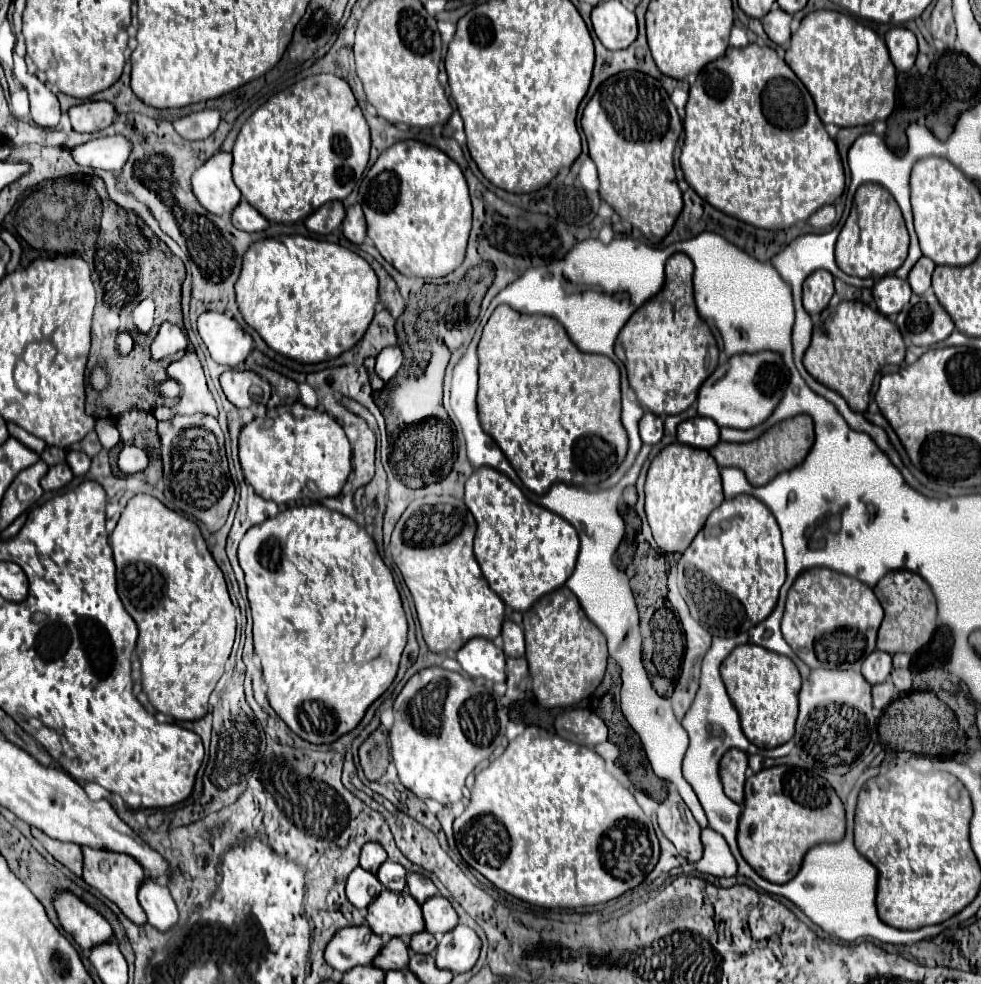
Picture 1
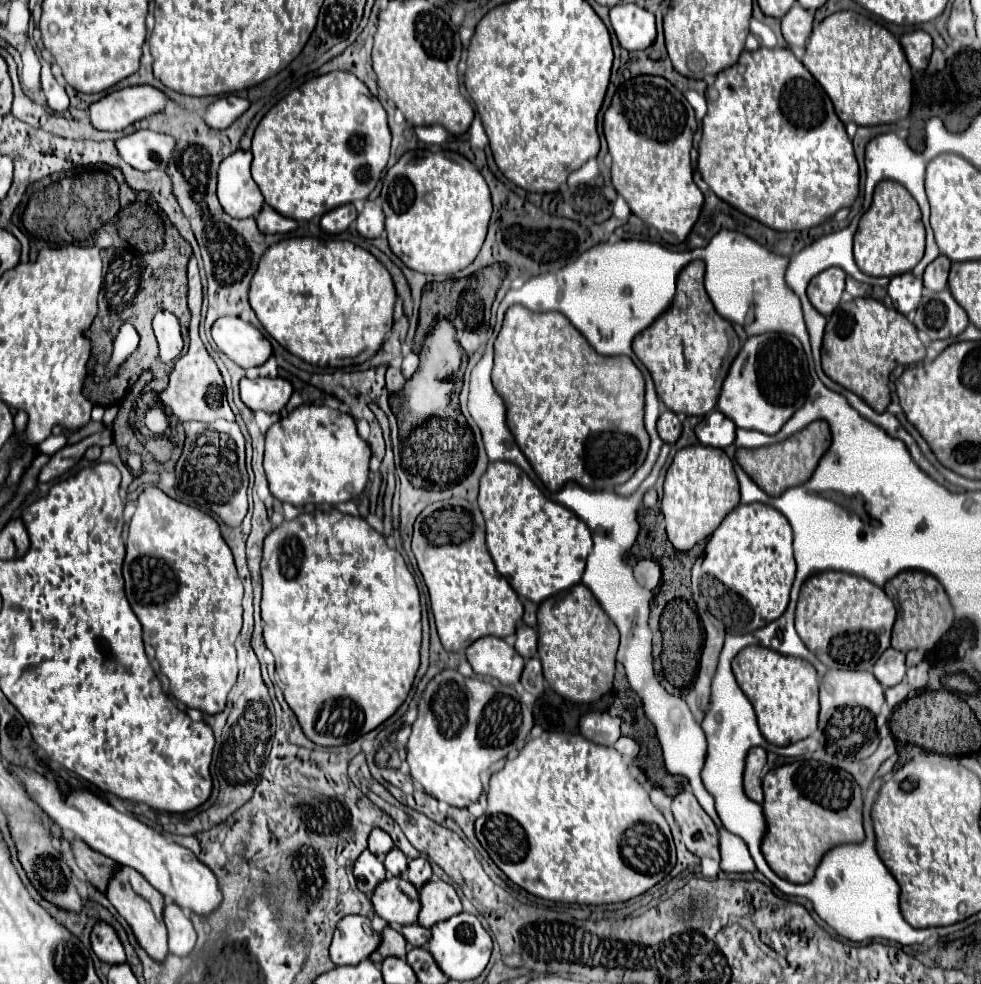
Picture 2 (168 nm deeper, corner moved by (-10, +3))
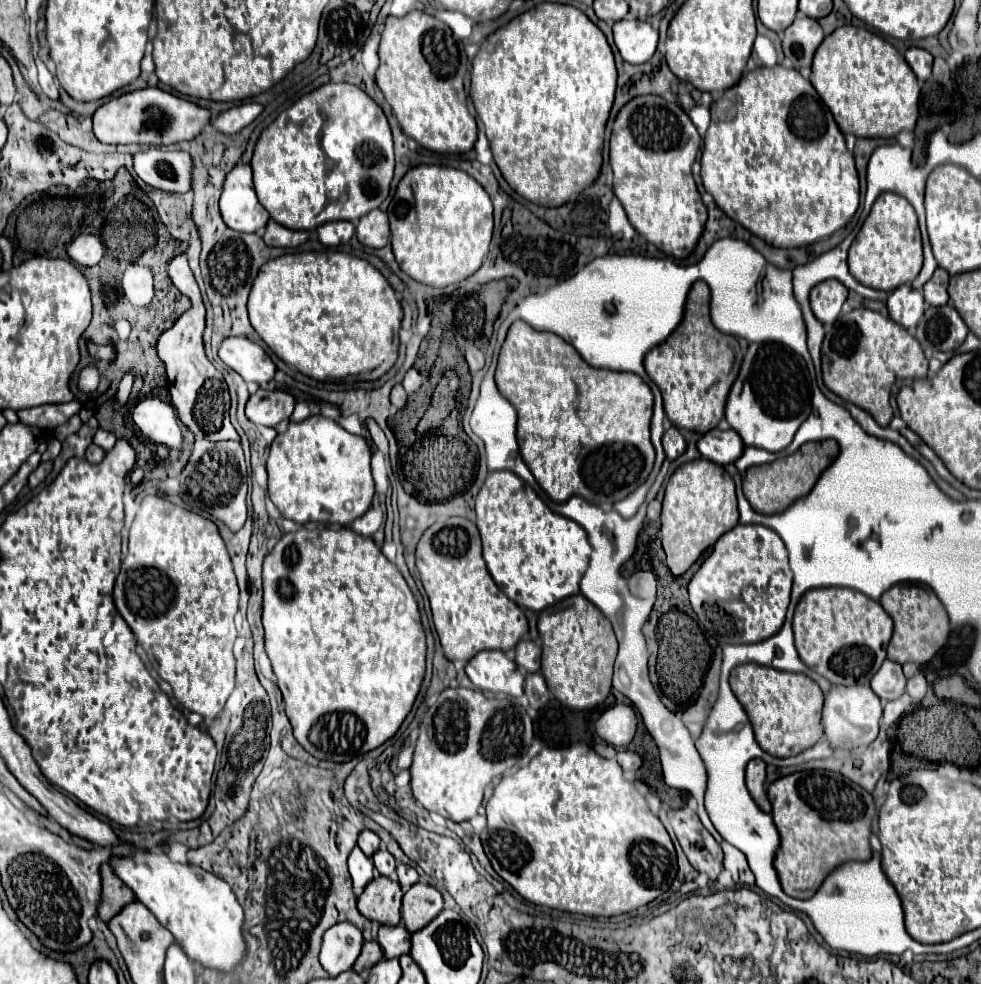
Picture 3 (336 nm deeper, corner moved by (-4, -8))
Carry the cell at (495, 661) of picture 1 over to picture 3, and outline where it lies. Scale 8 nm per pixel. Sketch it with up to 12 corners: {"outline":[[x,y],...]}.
{"outline":[[480,651],[466,675],[485,697],[524,693],[524,675],[504,651]]}

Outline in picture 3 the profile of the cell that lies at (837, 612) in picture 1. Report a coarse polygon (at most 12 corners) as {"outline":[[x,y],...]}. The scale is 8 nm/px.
{"outline":[[810,589],[800,659],[832,685],[868,685],[892,637],[882,605]]}

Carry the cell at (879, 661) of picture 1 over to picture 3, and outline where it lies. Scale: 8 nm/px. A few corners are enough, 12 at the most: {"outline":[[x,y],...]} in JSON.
{"outline":[[886,659],[870,687],[882,701],[906,689],[902,665]]}

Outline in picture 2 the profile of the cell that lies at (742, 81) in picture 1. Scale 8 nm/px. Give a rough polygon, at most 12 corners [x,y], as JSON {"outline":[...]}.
{"outline":[[788,48],[706,90],[698,172],[782,232],[852,206],[852,142]]}

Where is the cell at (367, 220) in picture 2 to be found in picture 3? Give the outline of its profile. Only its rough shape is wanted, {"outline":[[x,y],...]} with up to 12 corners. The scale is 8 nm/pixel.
{"outline":[[380,209],[356,225],[362,245],[384,247],[390,239],[388,215]]}

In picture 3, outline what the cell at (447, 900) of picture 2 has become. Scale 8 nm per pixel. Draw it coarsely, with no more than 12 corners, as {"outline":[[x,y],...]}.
{"outline":[[414,883],[402,897],[402,921],[410,933],[442,911],[442,895]]}

